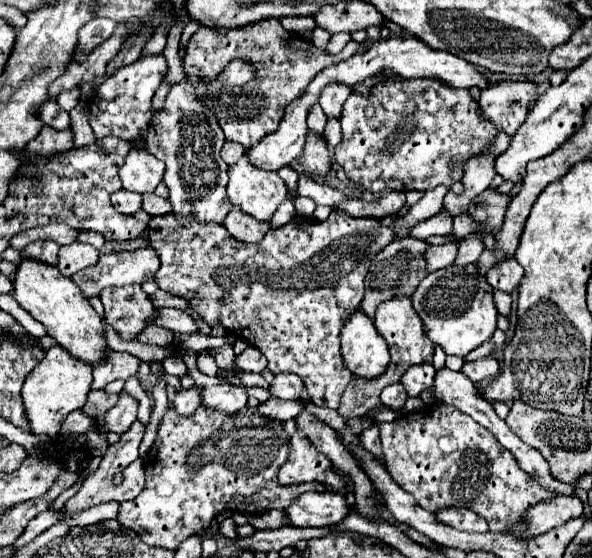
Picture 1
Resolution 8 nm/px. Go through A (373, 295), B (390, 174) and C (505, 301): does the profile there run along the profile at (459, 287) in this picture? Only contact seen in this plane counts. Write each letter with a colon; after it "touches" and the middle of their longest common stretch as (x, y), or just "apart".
A: touches (420, 282)
B: apart
C: touches (494, 302)

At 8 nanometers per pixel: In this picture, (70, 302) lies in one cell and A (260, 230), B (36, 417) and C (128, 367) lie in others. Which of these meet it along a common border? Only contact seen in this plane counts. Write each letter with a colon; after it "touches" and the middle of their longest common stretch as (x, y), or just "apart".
A: apart
B: touches (73, 354)
C: touches (100, 358)

